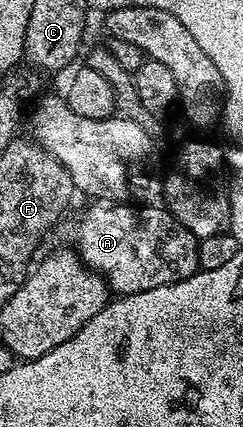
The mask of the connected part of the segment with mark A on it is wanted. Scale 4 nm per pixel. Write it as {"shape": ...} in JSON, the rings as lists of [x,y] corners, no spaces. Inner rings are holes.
{"shape":[[[90,202],[86,209],[78,216],[78,221],[74,224],[74,241],[72,247],[77,252],[79,258],[94,272],[98,273],[106,281],[106,287],[111,293],[118,296],[127,296],[128,294],[140,294],[144,290],[156,290],[156,286],[168,286],[181,280],[186,280],[199,271],[198,267],[198,237],[188,231],[182,223],[175,218],[165,207],[159,206],[139,206],[134,202]]]}

